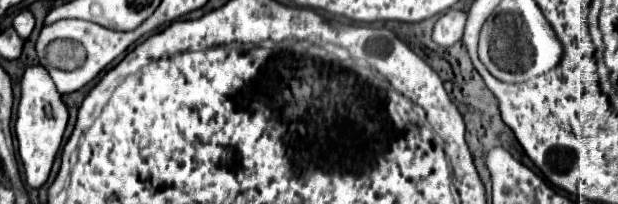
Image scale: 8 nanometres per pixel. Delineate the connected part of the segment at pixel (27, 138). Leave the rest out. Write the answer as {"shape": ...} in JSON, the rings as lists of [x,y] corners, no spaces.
{"shape":[[[30,66],[26,68],[22,82],[22,98],[18,106],[18,120],[16,120],[16,138],[18,138],[18,152],[24,162],[26,182],[32,188],[40,188],[52,170],[54,158],[60,150],[62,136],[68,124],[68,108],[62,102],[62,94],[54,88],[54,82],[50,80],[50,74],[42,66]]]}

